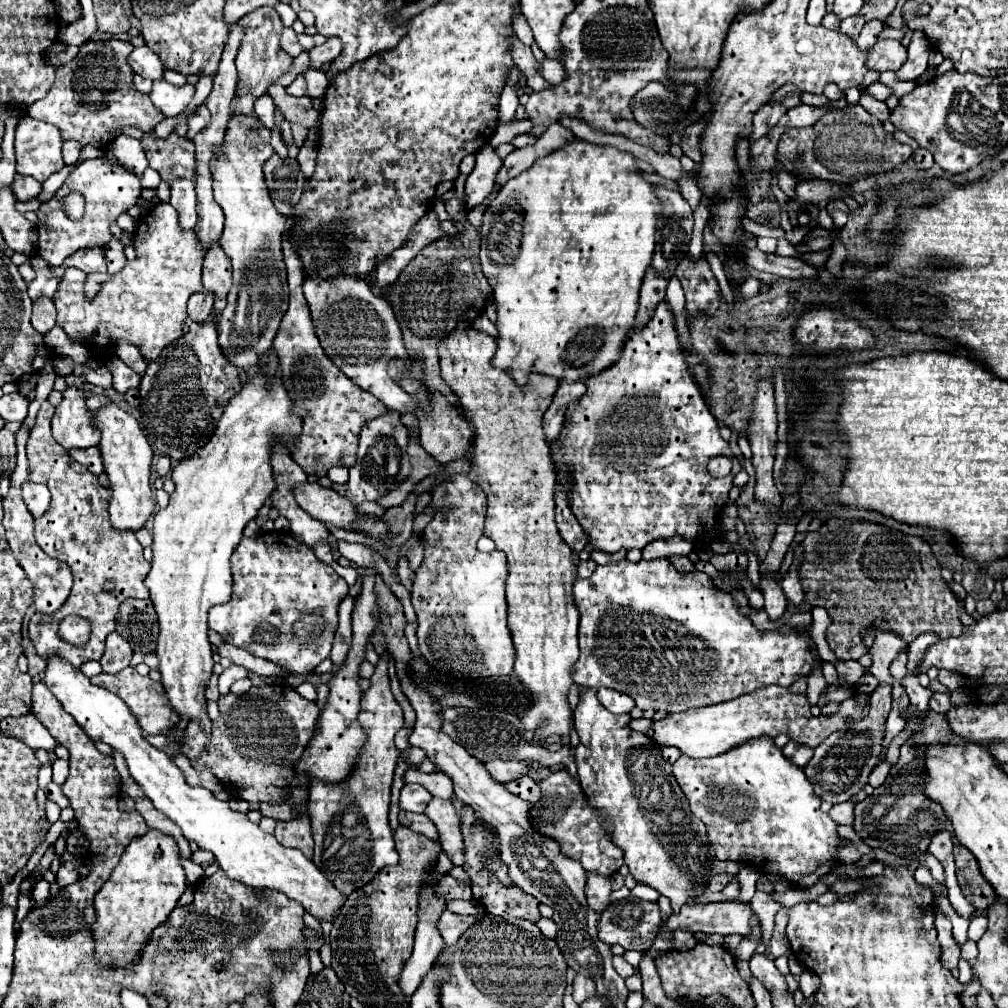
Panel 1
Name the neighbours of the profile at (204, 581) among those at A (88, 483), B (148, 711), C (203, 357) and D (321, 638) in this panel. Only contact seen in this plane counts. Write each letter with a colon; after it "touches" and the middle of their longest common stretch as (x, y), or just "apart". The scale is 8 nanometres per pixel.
A: touches (145, 579)
B: touches (168, 700)
C: touches (217, 423)
D: touches (232, 583)

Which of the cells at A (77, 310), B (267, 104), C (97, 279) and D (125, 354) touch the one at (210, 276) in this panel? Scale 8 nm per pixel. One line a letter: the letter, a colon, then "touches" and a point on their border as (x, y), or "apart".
A: touches (202, 272)
B: apart
C: apart
D: apart

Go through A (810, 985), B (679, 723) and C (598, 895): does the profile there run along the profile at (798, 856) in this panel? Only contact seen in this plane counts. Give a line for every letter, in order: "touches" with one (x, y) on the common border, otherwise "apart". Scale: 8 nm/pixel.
A: apart
B: touches (727, 750)
C: apart

